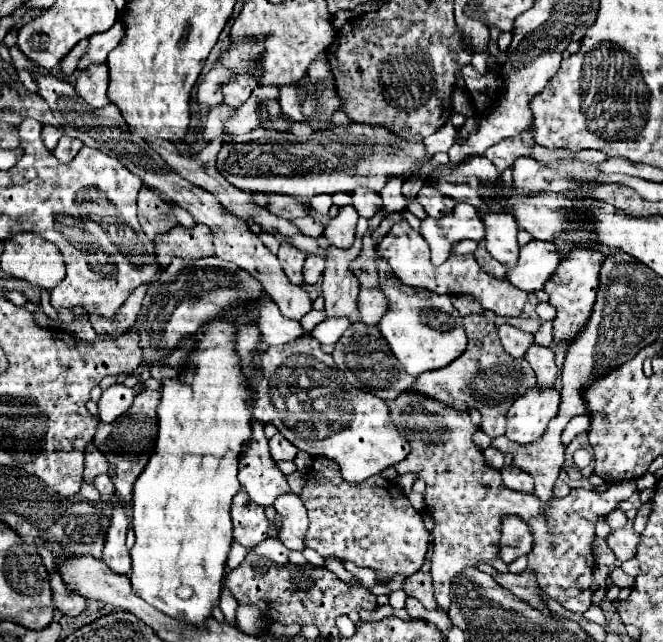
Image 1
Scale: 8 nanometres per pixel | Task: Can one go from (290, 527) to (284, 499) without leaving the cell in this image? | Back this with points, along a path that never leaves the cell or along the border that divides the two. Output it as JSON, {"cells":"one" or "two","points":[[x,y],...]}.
{"cells":"one","points":[[293,513]]}

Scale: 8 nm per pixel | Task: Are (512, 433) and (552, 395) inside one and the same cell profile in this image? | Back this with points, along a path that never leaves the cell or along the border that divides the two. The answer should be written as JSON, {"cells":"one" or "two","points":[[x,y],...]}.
{"cells":"one","points":[[544,399]]}

